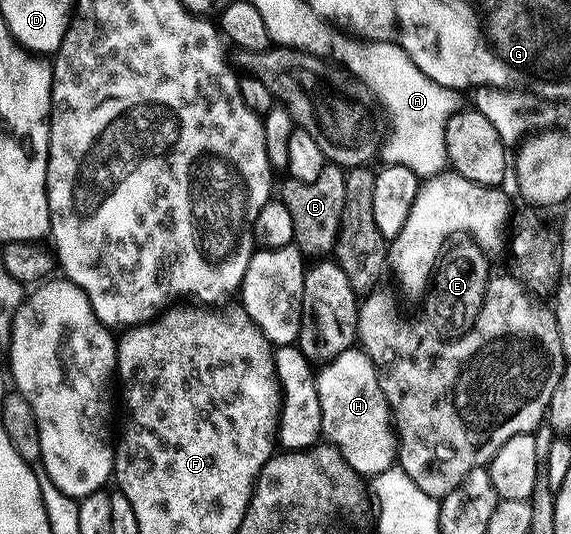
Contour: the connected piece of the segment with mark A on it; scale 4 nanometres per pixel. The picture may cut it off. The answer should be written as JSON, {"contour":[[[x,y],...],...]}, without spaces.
{"contour":[[[330,23],[319,27],[319,51],[315,56],[343,65],[380,97],[391,123],[391,133],[379,152],[384,164],[409,168],[419,179],[433,178],[446,170],[445,125],[463,105],[462,94],[456,88],[431,81],[402,47],[358,39]]]}

